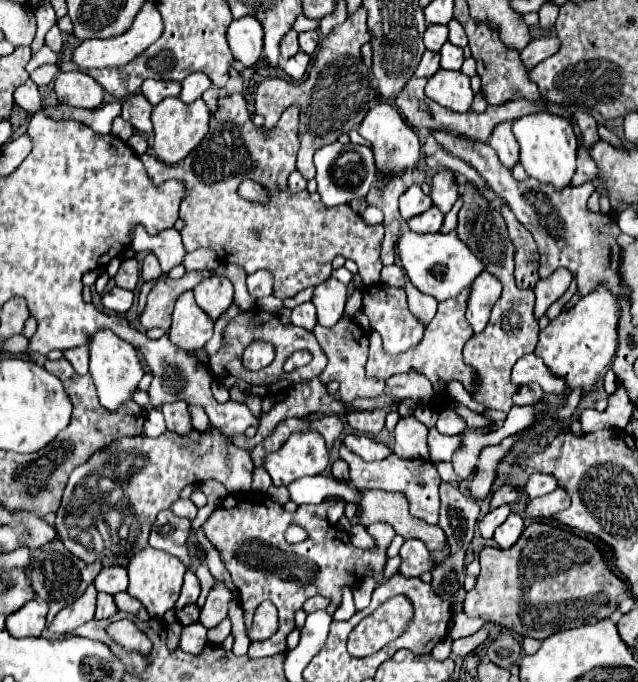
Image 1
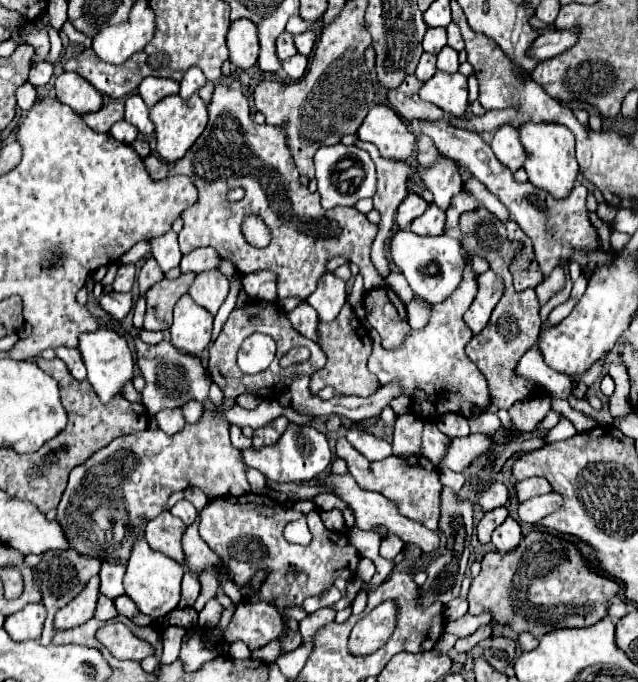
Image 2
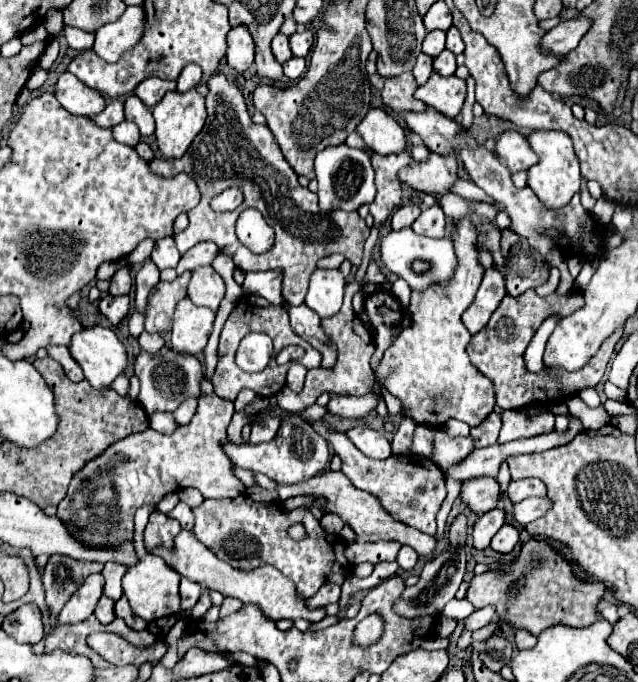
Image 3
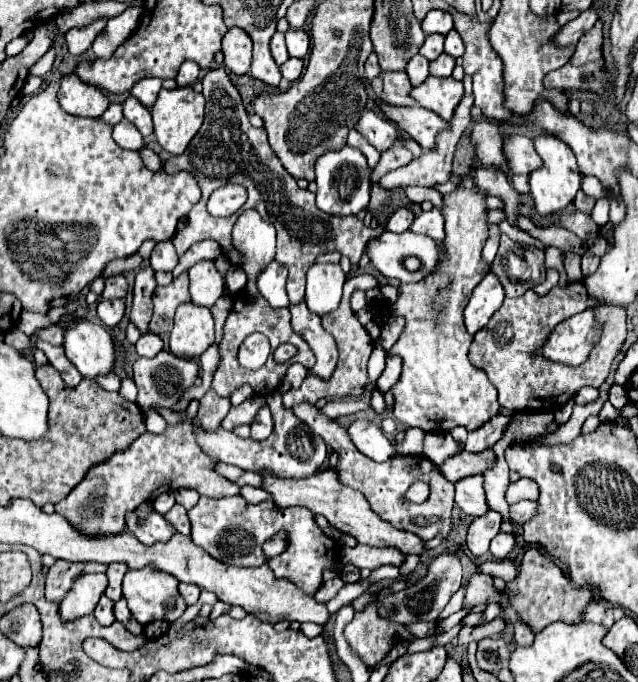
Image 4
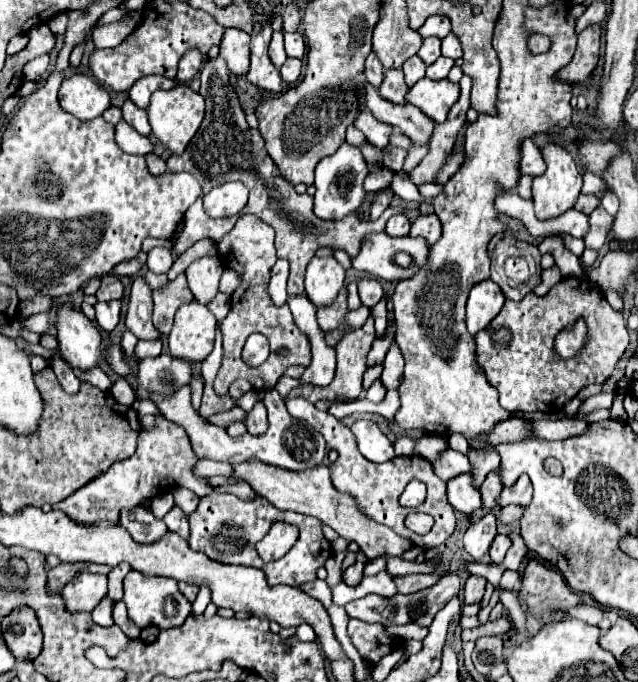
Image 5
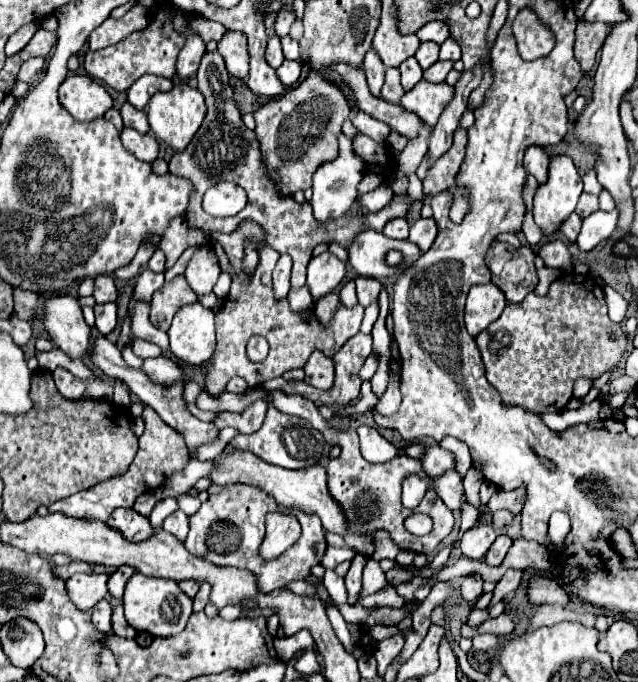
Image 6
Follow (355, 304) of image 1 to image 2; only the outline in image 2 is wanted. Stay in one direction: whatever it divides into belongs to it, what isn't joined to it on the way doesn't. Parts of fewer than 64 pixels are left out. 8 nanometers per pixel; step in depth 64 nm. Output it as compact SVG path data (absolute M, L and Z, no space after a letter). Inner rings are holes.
M357 274L354 280L353 288L347 298L347 302L354 307L355 304L359 303L362 301L365 289L363 285L363 278L360 274Z

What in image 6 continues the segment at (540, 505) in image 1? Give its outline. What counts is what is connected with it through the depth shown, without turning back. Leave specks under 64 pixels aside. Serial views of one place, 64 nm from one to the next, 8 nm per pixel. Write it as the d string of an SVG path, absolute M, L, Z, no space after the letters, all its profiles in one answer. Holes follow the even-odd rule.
M498 510L498 512L492 514L492 524L494 524L494 528L504 528L504 526L508 526L512 520L514 520L514 514L512 514L512 512Z

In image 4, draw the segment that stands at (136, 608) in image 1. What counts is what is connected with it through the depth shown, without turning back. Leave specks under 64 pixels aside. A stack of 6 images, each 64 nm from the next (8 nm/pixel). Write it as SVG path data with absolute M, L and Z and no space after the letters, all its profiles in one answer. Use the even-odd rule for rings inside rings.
M124 598L118 600L118 602L114 604L114 616L116 616L116 620L122 622L130 632L134 632L134 634L142 634L142 626L132 618L132 614L130 614L130 610L128 610ZM134 626L136 626L136 630L134 630Z

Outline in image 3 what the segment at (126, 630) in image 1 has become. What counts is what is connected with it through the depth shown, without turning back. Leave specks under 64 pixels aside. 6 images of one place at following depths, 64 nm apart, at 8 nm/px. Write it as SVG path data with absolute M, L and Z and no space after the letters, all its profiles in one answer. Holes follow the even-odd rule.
M94 632L92 636L88 636L88 644L114 666L124 664L140 666L148 660L158 662L166 652L166 644L162 640L158 640L154 646L138 648L114 632Z

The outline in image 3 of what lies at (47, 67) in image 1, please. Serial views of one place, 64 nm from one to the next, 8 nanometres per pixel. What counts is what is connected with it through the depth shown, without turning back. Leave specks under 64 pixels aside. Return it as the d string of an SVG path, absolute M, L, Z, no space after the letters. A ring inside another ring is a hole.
M34 68L32 70L32 76L28 78L28 82L26 82L26 86L30 88L30 90L38 90L44 82L46 82L46 78L48 78L48 70L44 70L44 68Z

